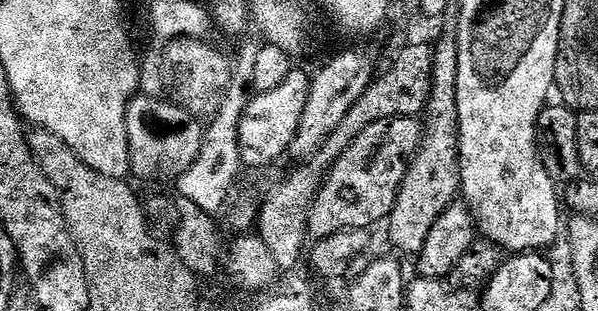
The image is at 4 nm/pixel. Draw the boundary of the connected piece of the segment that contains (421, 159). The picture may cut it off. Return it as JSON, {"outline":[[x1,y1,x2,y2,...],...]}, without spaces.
{"outline":[[450,29,438,39,438,44,433,44,432,73,430,74,430,100,426,102,424,112,424,130,422,144,414,158,410,160,410,167,406,170,404,181,398,190,396,205,388,216,390,223,390,243,398,251,410,257,417,256,424,247,424,241,428,239,428,233,432,233,432,225,448,209,448,205,459,198,458,186,458,110,456,109,456,73,458,72,458,33]]}

